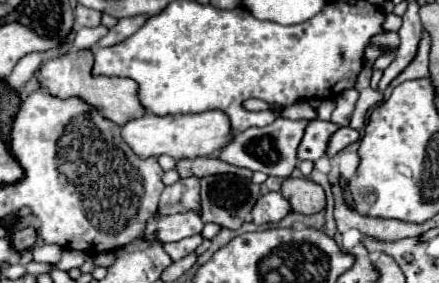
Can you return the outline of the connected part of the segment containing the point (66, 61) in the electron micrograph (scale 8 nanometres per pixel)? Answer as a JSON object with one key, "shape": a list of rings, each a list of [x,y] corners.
{"shape":[[[81,49],[81,51],[73,51],[73,53],[65,53],[61,57],[55,57],[53,61],[47,61],[45,65],[41,65],[39,69],[39,81],[41,87],[45,87],[49,93],[53,93],[55,97],[67,99],[67,97],[81,97],[85,101],[89,101],[93,107],[97,107],[107,119],[115,121],[117,125],[125,125],[133,119],[143,117],[147,111],[139,101],[139,85],[133,79],[127,77],[105,77],[105,75],[91,75],[91,67],[93,67],[93,51],[91,49]]]}

